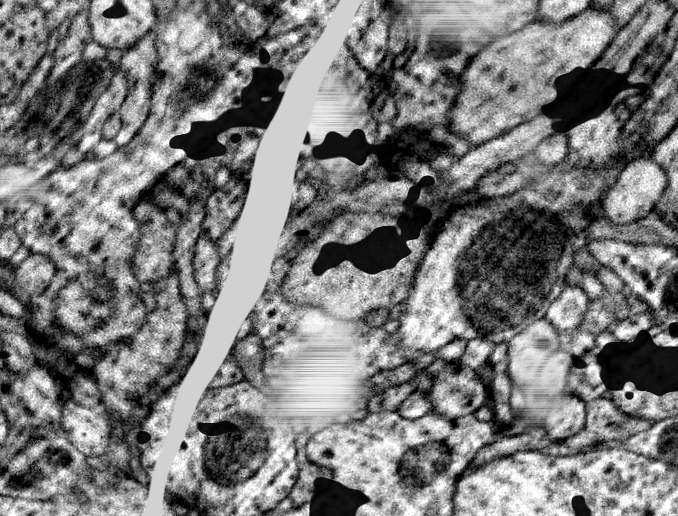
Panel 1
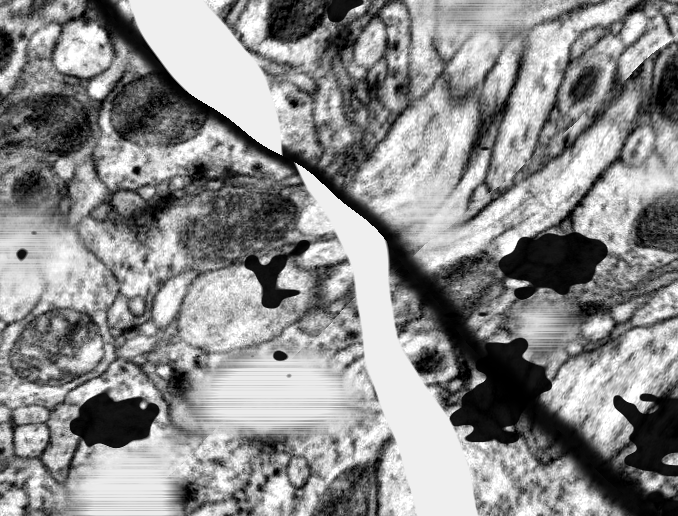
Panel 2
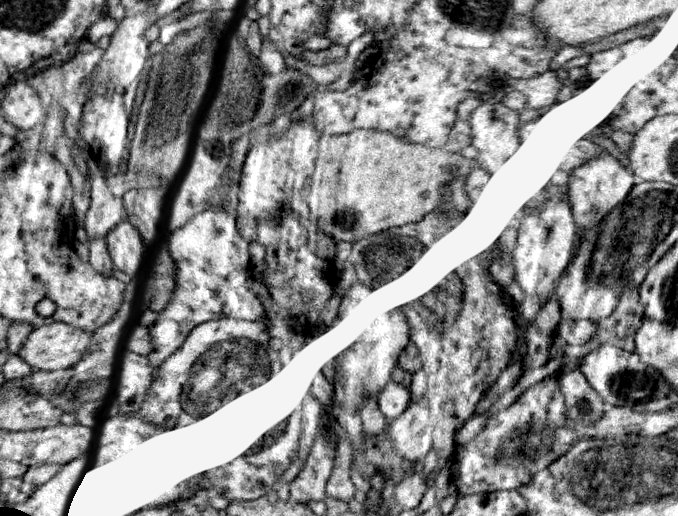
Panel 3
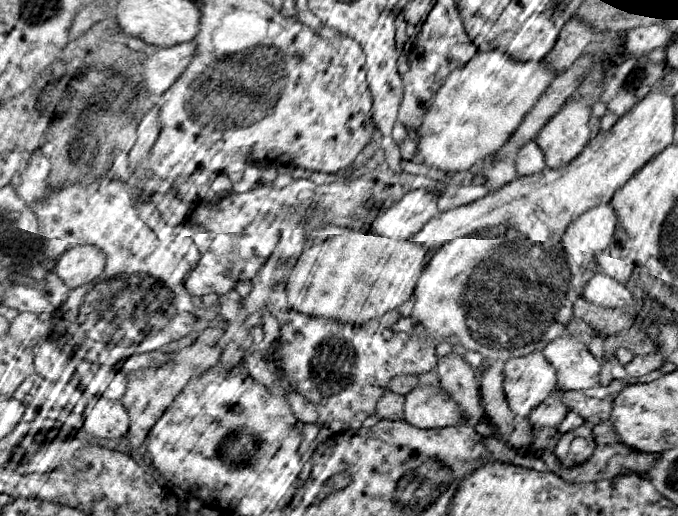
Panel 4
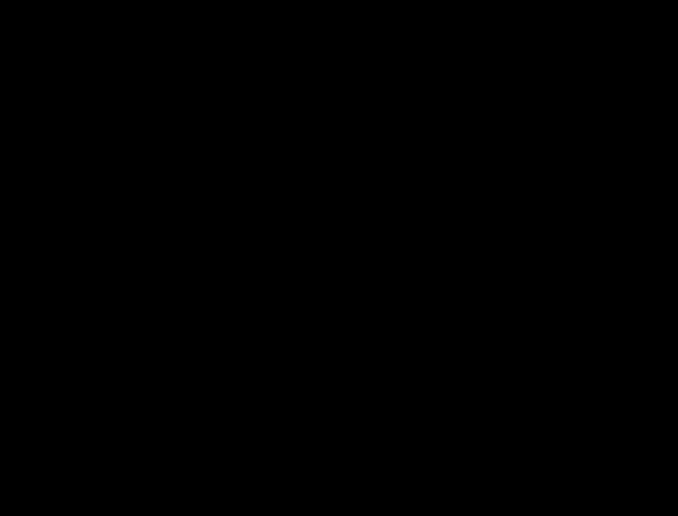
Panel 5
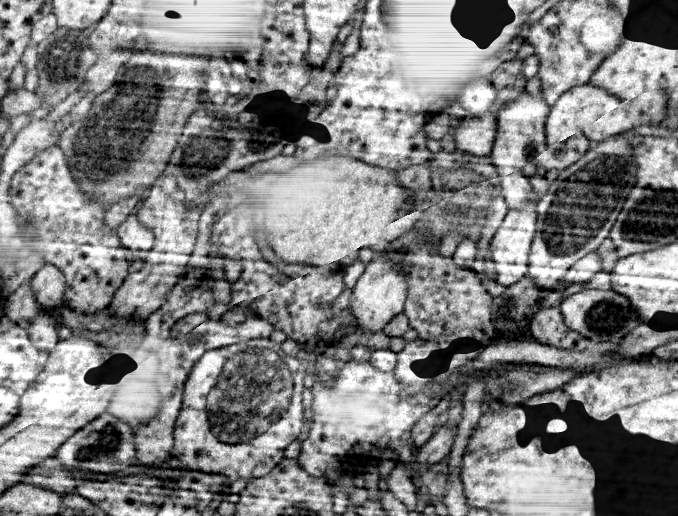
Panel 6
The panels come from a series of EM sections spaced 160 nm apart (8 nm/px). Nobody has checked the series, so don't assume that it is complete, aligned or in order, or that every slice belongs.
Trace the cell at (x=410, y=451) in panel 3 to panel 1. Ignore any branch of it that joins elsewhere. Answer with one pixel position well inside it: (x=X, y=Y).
(x=457, y=392)

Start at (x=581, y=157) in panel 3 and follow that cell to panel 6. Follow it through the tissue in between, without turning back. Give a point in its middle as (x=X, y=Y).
(x=477, y=134)

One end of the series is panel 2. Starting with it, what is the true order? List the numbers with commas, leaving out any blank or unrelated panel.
2, 4, 1, 6, 3

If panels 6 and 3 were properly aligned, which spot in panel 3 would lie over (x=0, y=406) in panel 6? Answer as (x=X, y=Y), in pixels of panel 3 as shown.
(x=50, y=344)

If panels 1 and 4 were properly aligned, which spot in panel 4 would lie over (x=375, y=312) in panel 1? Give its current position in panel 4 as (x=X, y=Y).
(x=379, y=314)

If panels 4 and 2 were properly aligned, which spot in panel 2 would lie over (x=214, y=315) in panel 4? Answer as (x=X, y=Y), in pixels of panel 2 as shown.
(x=127, y=349)

